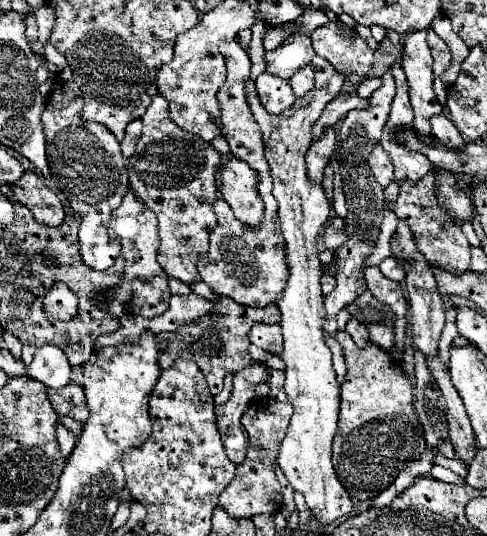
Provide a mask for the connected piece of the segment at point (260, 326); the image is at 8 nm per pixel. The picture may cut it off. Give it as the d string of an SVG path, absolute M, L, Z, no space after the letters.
M254 323L250 331L250 341L264 351L272 351L275 356L281 357L283 351L283 338L281 327L278 324Z

